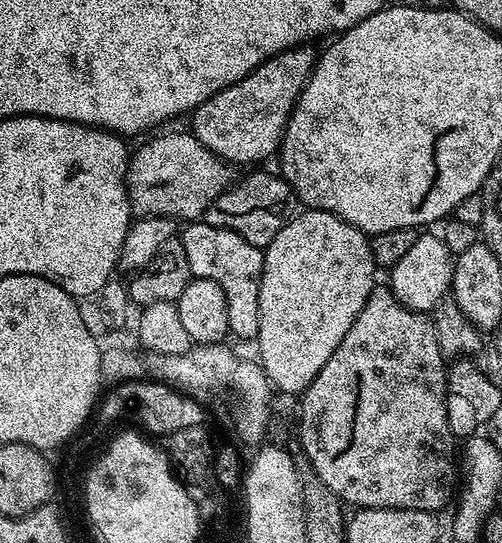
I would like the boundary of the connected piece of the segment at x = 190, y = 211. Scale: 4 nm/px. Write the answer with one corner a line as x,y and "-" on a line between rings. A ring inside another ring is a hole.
191,132
164,133
148,141
128,159
128,204
140,217
170,217
191,223
203,218
218,195
233,184
228,162
216,157

